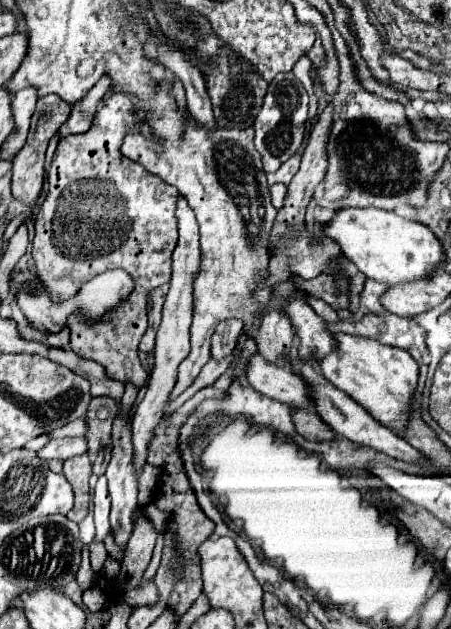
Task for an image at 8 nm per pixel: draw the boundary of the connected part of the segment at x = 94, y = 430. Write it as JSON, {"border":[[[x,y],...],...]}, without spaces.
{"border":[[[90,417],[88,419],[88,431],[86,431],[86,439],[88,439],[88,451],[96,453],[100,447],[110,443],[110,427],[112,421],[100,421],[98,417]]]}

